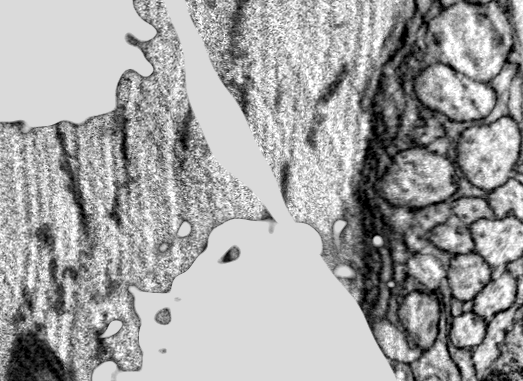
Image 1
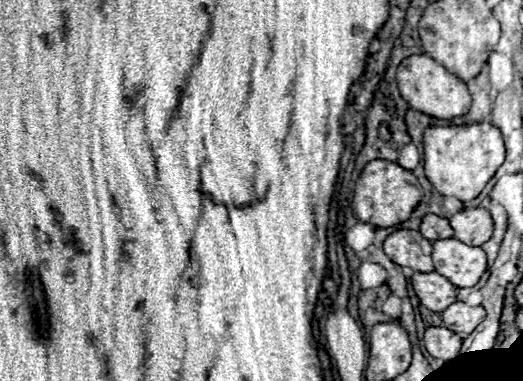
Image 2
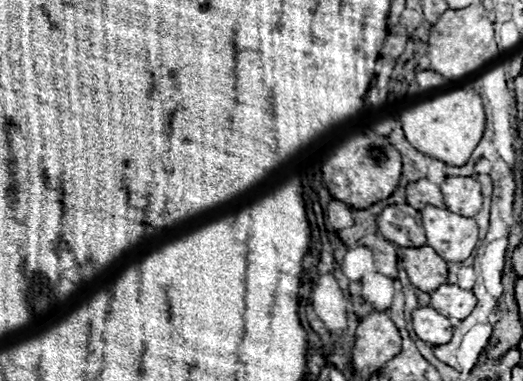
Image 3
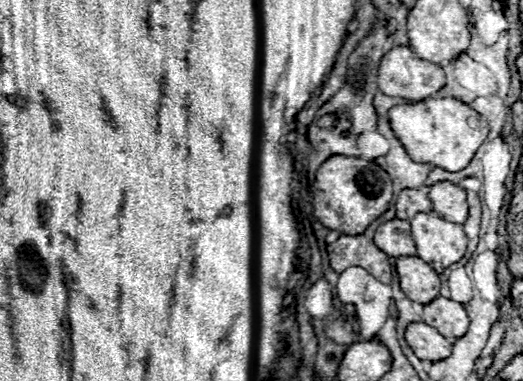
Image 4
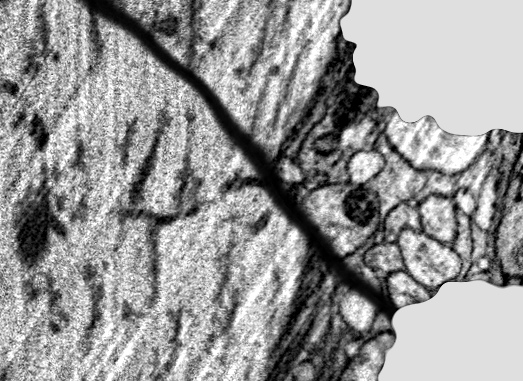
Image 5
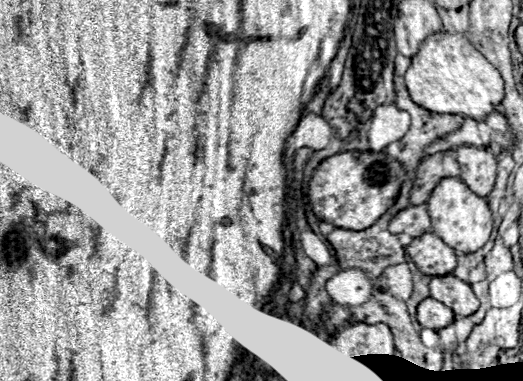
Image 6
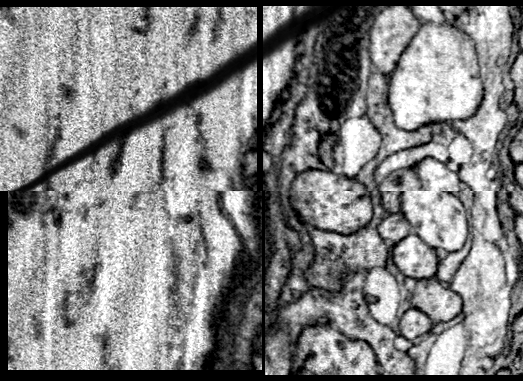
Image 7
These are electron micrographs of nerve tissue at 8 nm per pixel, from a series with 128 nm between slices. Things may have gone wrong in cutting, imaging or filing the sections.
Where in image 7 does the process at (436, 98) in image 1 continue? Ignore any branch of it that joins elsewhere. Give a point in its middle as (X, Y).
(392, 31)

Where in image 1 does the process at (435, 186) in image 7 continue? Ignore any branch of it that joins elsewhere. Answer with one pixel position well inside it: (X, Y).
(513, 201)

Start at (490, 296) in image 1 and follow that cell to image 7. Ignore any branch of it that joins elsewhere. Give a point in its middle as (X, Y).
(440, 304)

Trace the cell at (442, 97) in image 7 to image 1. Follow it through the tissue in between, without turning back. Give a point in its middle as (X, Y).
(488, 155)

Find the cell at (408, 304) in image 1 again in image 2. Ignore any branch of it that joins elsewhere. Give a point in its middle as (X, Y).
(390, 352)

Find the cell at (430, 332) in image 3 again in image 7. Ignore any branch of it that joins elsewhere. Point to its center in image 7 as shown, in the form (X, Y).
(415, 324)

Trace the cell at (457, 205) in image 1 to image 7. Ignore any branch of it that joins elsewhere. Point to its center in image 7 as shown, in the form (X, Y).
(393, 190)

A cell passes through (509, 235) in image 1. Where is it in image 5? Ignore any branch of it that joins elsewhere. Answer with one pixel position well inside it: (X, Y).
(431, 263)

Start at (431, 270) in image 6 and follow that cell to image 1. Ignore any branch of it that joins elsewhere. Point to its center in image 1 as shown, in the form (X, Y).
(468, 276)

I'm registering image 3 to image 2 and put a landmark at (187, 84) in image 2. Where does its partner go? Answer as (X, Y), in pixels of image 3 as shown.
(195, 102)

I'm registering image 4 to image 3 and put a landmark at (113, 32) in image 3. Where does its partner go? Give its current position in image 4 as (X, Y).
(112, 14)

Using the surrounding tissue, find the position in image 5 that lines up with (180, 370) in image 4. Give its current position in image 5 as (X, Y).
(176, 359)

